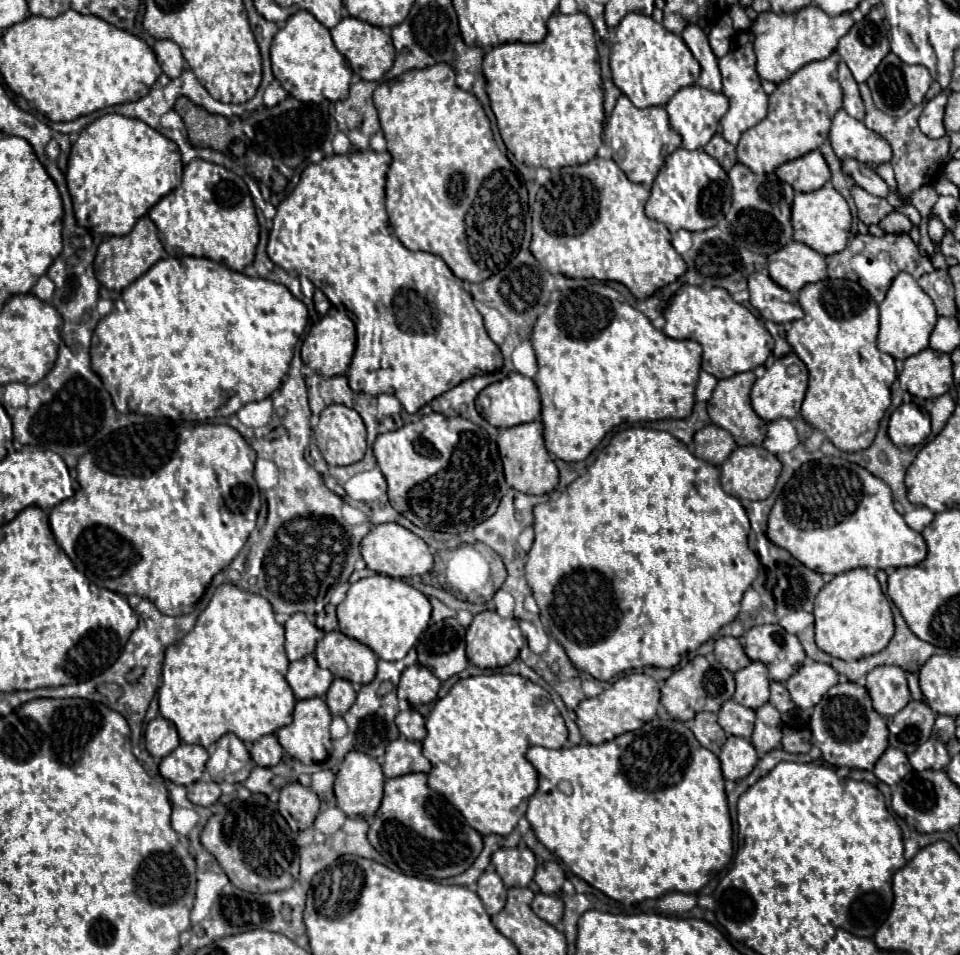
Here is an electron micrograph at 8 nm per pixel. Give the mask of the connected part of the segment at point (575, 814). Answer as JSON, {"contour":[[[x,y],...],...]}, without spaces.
{"contour":[[[660,707],[658,715],[648,721],[640,731],[634,733],[624,733],[612,741],[606,741],[602,745],[576,745],[576,747],[562,747],[562,749],[546,749],[546,747],[530,747],[526,753],[526,759],[534,765],[538,771],[540,779],[536,793],[530,797],[526,819],[530,821],[532,831],[536,833],[538,841],[556,857],[564,861],[564,865],[578,877],[582,877],[586,883],[592,887],[600,889],[604,895],[608,895],[614,901],[632,905],[644,899],[658,899],[668,891],[680,891],[680,893],[698,893],[710,879],[712,873],[722,871],[730,859],[732,859],[732,823],[728,815],[728,803],[726,803],[726,793],[724,793],[724,777],[720,769],[718,757],[700,747],[696,743],[696,737],[692,731],[676,719],[664,717],[664,709]]]}

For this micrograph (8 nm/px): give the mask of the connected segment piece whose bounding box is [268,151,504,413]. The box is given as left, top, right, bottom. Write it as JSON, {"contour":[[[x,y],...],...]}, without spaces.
{"contour":[[[350,151],[348,155],[332,155],[332,157],[326,157],[326,159],[322,159],[320,163],[314,163],[314,165],[308,165],[304,171],[302,171],[302,175],[300,175],[300,183],[294,187],[294,191],[290,193],[290,197],[286,197],[276,207],[276,217],[274,217],[274,227],[272,227],[272,231],[270,231],[270,239],[268,239],[268,257],[278,265],[278,267],[282,267],[284,271],[288,271],[288,273],[296,273],[296,275],[304,275],[304,277],[308,277],[320,291],[324,291],[324,295],[330,299],[330,303],[334,305],[334,307],[344,307],[346,311],[350,311],[350,315],[352,315],[352,319],[354,319],[354,325],[356,325],[356,333],[358,333],[358,341],[356,341],[356,353],[354,353],[354,357],[352,357],[352,363],[350,363],[350,371],[348,371],[348,383],[350,383],[350,387],[352,387],[352,391],[358,391],[358,387],[360,387],[360,391],[362,393],[370,393],[370,395],[380,395],[380,393],[390,393],[390,395],[394,395],[394,397],[398,397],[398,401],[402,403],[402,407],[408,411],[408,413],[416,413],[424,403],[430,403],[434,397],[438,397],[438,395],[442,395],[444,391],[448,391],[448,389],[452,389],[454,385],[458,385],[458,383],[462,383],[464,379],[470,379],[470,377],[474,377],[474,375],[486,375],[486,373],[492,373],[492,371],[496,371],[496,369],[500,369],[502,367],[502,355],[500,355],[501,346],[504,346],[504,341],[502,341],[502,345],[496,345],[490,337],[488,337],[488,333],[486,333],[486,327],[484,329],[484,317],[482,323],[482,311],[480,311],[480,307],[488,307],[488,305],[484,305],[482,301],[476,301],[474,297],[472,297],[470,293],[470,285],[472,283],[464,281],[463,289],[462,289],[462,281],[448,269],[448,265],[440,259],[440,257],[436,257],[434,253],[426,253],[426,251],[416,251],[416,253],[412,253],[412,251],[408,251],[408,249],[404,249],[402,247],[402,243],[394,237],[394,233],[392,233],[392,227],[390,227],[390,223],[388,223],[388,215],[386,215],[386,209],[384,209],[384,183],[386,183],[386,171],[388,171],[388,165],[390,165],[390,161],[392,161],[392,157],[390,157],[390,153],[374,153],[374,151]]]}

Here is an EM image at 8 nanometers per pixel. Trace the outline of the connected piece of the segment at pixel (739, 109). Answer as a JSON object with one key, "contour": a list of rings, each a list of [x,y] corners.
{"contour":[[[740,31],[734,41],[732,47],[728,51],[726,57],[722,57],[720,61],[720,73],[722,73],[722,93],[728,97],[730,101],[730,109],[728,113],[720,119],[722,125],[722,135],[726,141],[730,141],[732,145],[738,143],[740,135],[754,127],[756,123],[760,123],[766,115],[768,109],[768,95],[764,93],[762,85],[760,85],[760,77],[756,75],[756,55],[754,55],[754,35],[750,31]]]}

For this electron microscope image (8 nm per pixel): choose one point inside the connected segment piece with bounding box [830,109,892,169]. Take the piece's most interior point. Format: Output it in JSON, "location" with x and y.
{"location":[849,138]}

